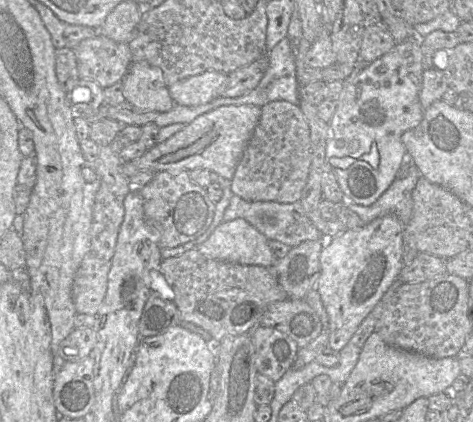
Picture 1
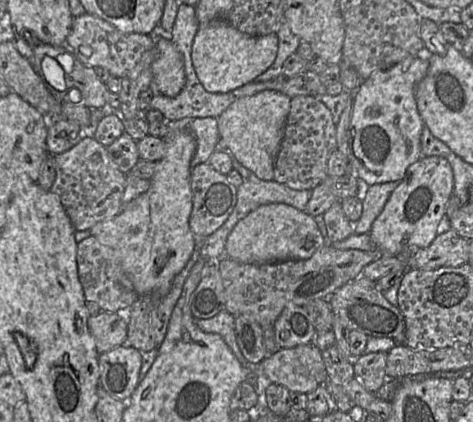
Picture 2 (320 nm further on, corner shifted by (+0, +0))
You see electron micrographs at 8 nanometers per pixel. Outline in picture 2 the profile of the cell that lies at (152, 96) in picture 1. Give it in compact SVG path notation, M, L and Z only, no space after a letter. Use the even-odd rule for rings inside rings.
M165 37L155 40L156 56L152 63L150 89L167 97L177 96L185 85L185 71L182 56Z

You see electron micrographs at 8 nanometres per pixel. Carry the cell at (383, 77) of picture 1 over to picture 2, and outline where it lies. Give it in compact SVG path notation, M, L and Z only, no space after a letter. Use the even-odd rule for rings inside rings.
M423 55L408 57L390 68L373 73L362 80L353 93L351 122L347 131L348 160L358 179L366 184L401 181L407 168L421 156L421 134L424 126L416 103L416 87L426 76L429 68L428 58Z

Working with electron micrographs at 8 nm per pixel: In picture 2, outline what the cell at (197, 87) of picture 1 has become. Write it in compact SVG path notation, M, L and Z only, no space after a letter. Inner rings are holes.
M225 21L199 23L194 37L191 58L197 77L206 91L225 93L252 82L274 62L278 51L278 36L249 36Z

